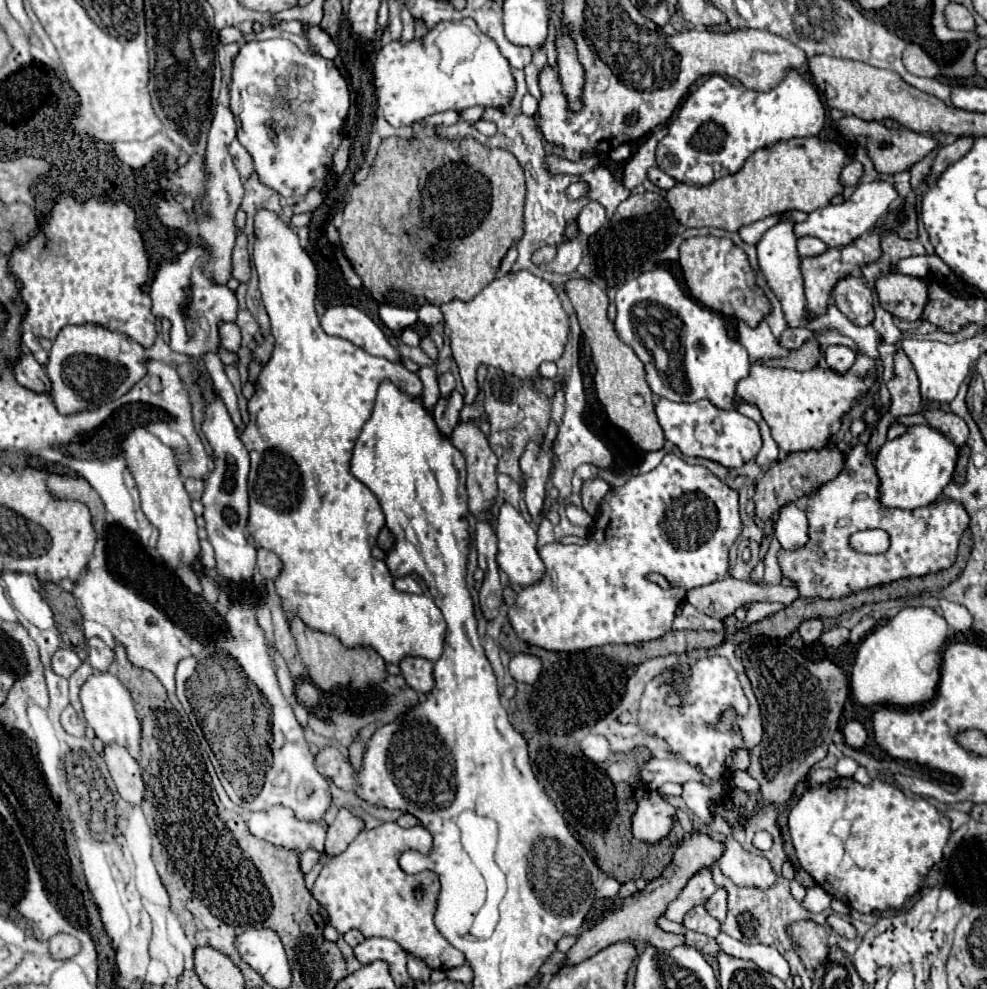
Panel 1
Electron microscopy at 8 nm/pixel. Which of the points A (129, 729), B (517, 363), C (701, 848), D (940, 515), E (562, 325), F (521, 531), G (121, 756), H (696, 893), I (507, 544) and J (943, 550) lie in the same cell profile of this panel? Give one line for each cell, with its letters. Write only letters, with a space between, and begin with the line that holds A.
A
B E
C
D J
F I
G
H

